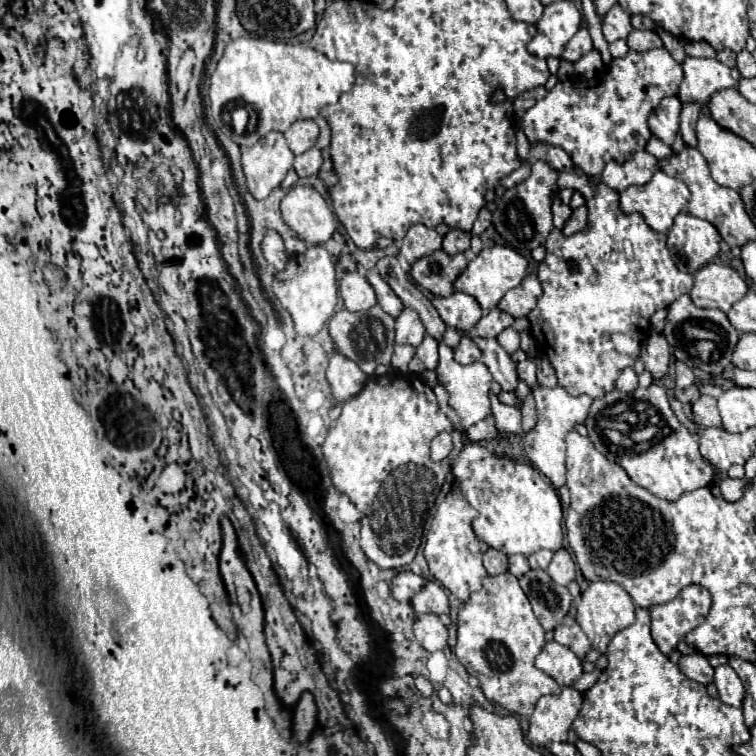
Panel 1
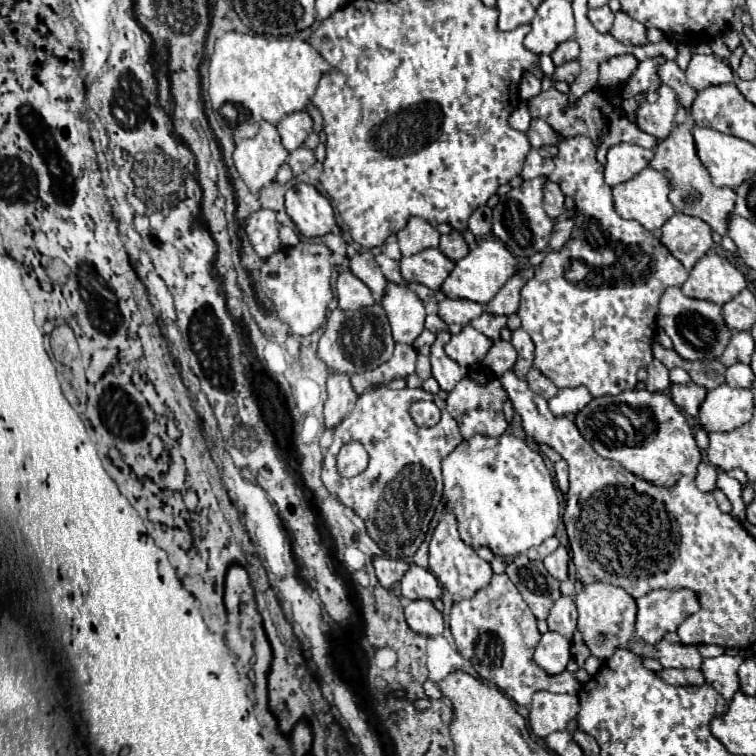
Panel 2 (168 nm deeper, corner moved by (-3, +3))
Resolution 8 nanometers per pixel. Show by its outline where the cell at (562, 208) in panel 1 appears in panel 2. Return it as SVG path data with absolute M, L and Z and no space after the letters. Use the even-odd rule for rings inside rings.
M546 181L544 183L544 201L542 201L542 207L544 211L554 219L558 215L562 215L566 209L564 209L564 195L560 191L560 187L552 181Z

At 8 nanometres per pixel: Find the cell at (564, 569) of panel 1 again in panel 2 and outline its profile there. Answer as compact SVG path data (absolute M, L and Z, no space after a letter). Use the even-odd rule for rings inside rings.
M560 545L554 553L550 553L550 555L544 559L544 565L546 565L548 573L550 573L554 579L564 581L564 579L568 579L568 561L570 561L568 551Z

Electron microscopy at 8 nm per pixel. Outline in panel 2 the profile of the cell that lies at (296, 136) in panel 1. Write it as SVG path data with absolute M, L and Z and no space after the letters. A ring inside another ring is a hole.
M308 111L290 113L276 123L276 131L278 131L286 151L294 151L312 133L312 117L308 115Z

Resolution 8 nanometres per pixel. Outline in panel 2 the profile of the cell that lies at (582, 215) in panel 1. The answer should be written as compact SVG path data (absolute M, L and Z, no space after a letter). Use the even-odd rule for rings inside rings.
M568 217L568 219L564 219L564 221L558 221L558 223L554 225L550 243L548 243L548 247L546 247L548 253L550 253L550 251L560 251L560 249L564 247L564 243L568 241L568 237L570 237L570 233L572 233L572 225L574 225L574 219L572 219L572 217Z

